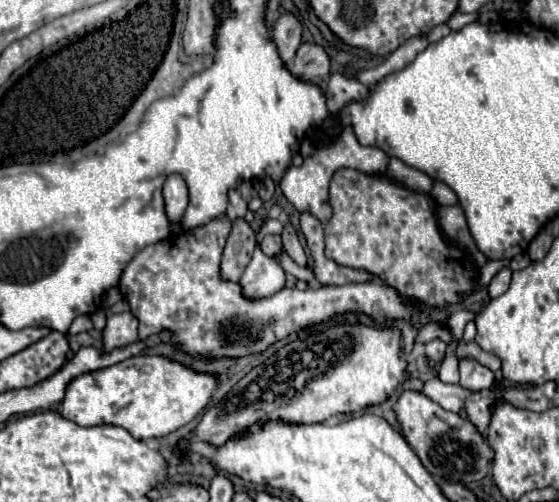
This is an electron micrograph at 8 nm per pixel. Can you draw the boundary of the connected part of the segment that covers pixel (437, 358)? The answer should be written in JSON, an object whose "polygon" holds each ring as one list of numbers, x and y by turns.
{"polygon":[[433,340,431,344,427,344,427,346,425,346,427,364,429,364,429,366,437,366,439,362,443,362,445,350,447,350,447,344,443,344,441,340]]}

